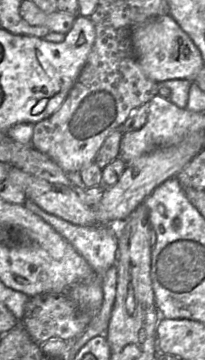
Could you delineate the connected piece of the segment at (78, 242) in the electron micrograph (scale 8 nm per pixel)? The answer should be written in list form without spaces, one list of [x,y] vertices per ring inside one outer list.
[[[30,199],[23,203],[26,208],[40,216],[45,222],[50,224],[65,240],[67,240],[75,250],[89,263],[94,273],[101,277],[103,288],[103,303],[99,312],[93,317],[87,328],[81,334],[90,336],[90,340],[95,336],[104,335],[108,329],[112,309],[116,297],[117,286],[117,253],[118,253],[118,223],[109,225],[80,226],[68,222],[60,217],[50,214],[40,208]]]

